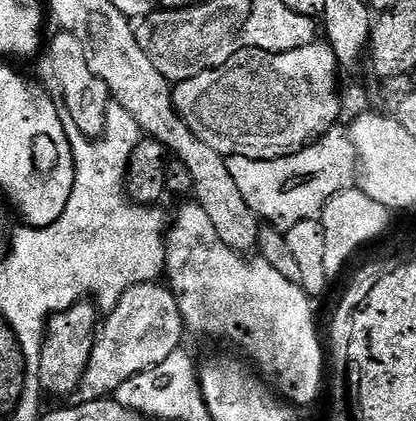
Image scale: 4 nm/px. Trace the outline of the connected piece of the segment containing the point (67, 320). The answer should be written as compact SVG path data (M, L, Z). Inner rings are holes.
M79 301L76 305L49 316L42 340L42 354L38 356L36 364L38 383L48 394L73 396L77 392L88 361L92 357L94 341L99 330L100 311L90 301Z

